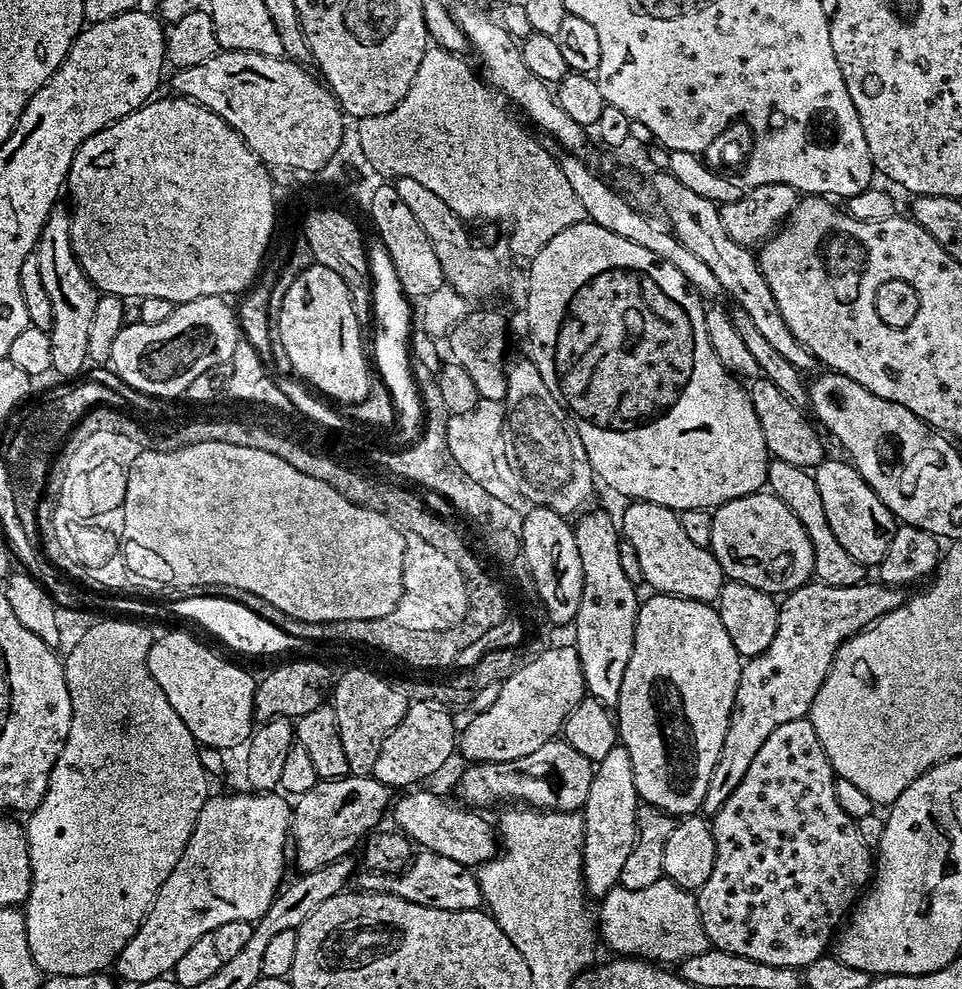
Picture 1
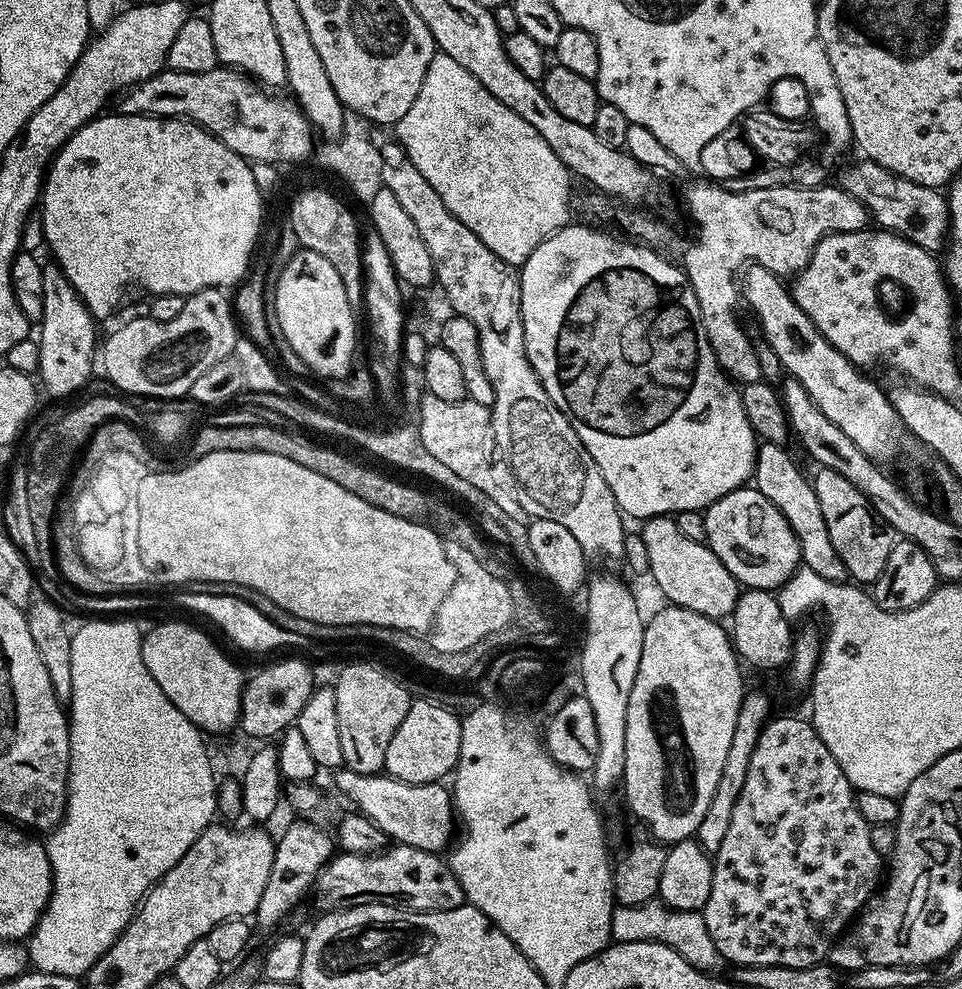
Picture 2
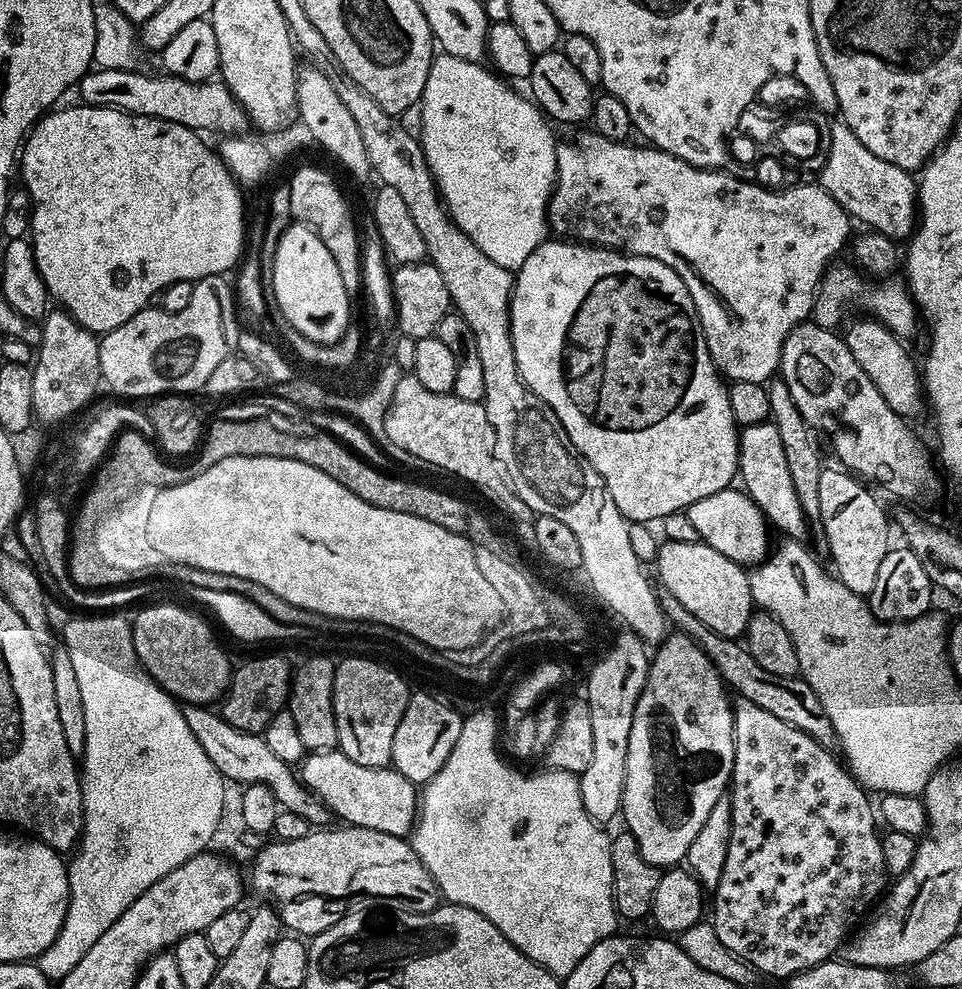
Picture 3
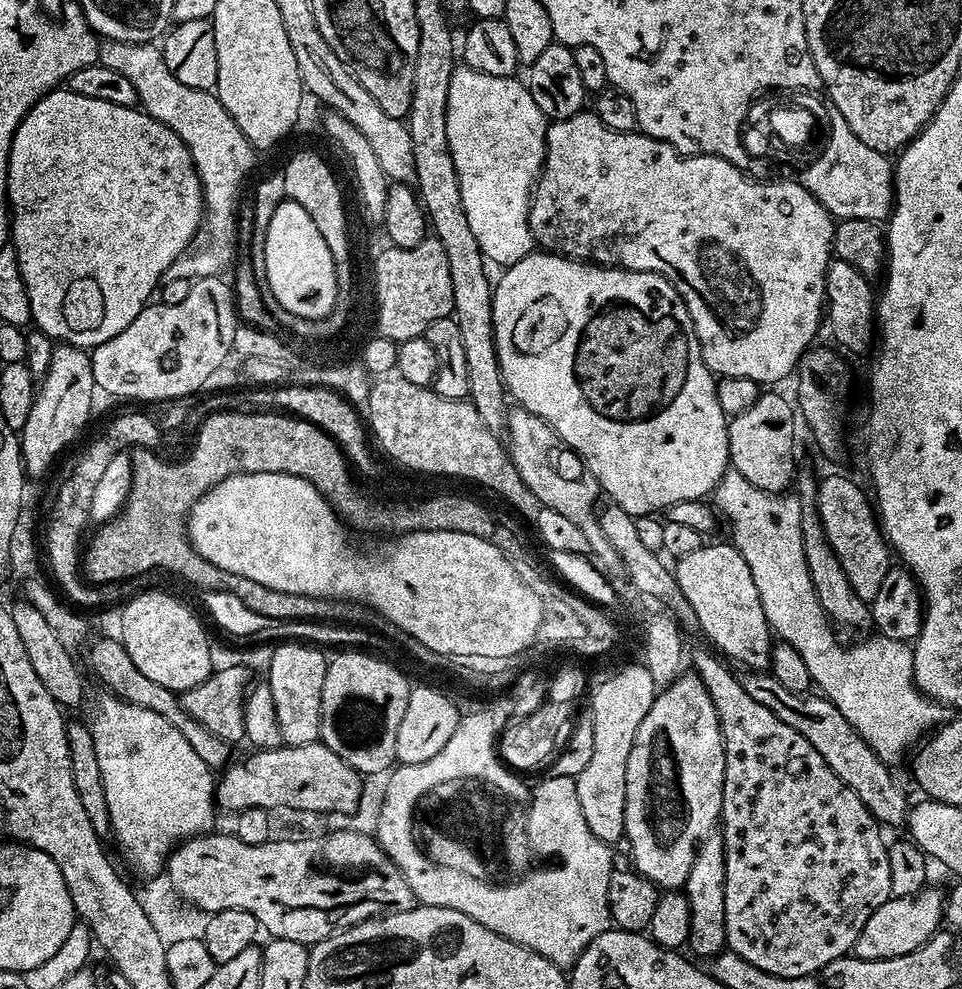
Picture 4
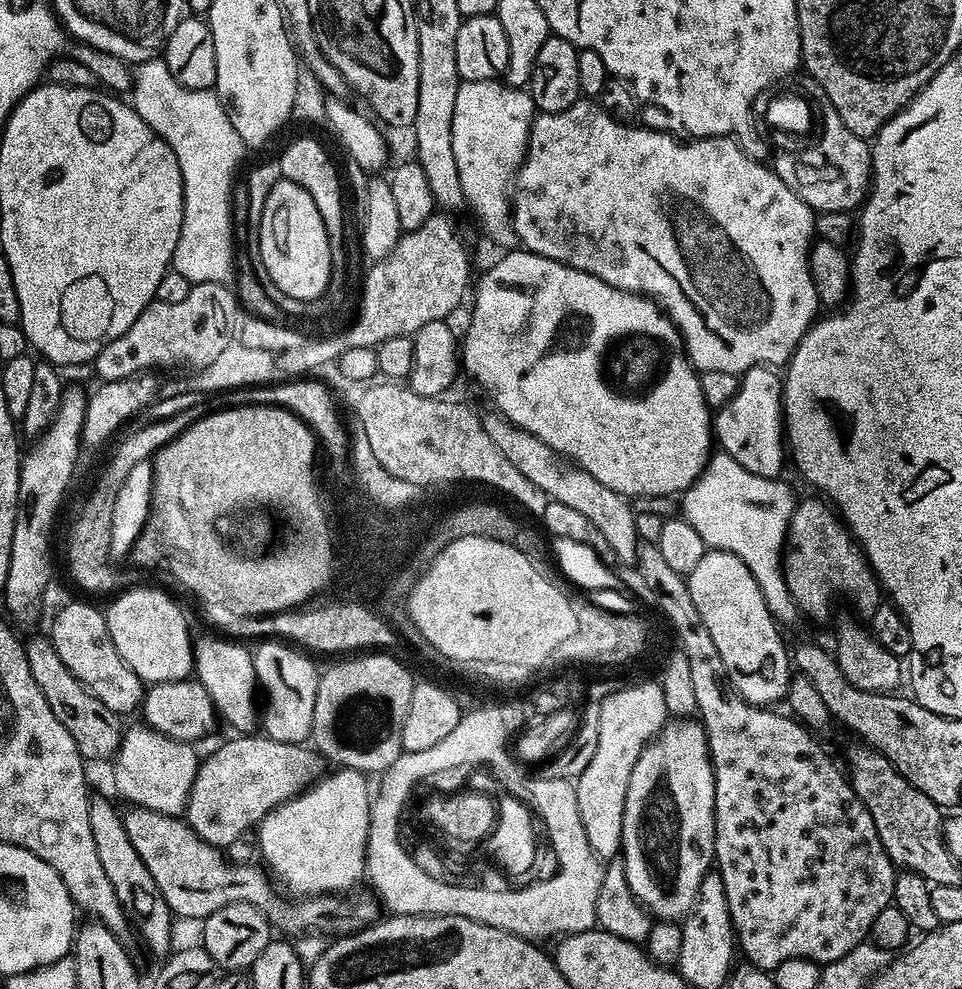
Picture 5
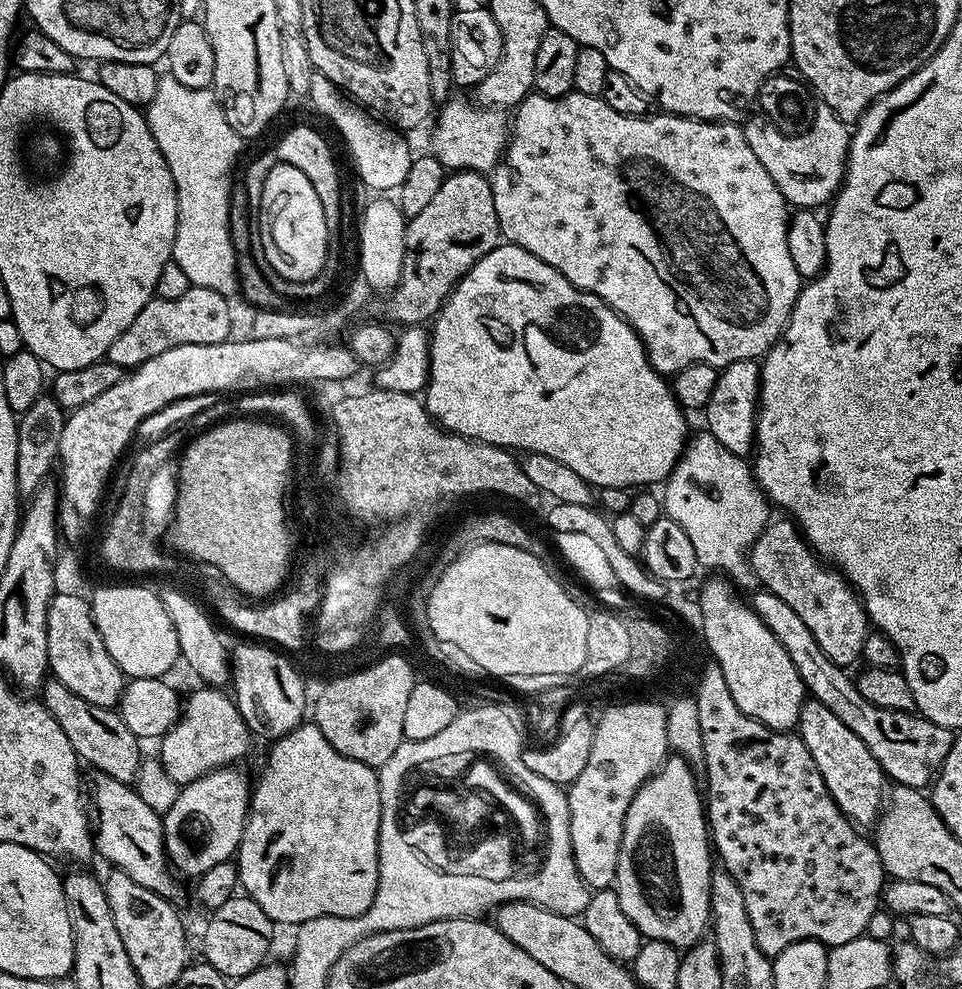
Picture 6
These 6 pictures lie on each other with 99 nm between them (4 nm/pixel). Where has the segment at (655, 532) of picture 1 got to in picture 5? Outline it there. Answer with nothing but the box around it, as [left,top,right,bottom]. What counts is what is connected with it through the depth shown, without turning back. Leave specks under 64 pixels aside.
[686,548,794,706]

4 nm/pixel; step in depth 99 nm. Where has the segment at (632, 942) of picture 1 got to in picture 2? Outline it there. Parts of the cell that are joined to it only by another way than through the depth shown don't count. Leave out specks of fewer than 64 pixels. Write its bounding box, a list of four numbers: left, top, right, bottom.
[612,902,722,973]

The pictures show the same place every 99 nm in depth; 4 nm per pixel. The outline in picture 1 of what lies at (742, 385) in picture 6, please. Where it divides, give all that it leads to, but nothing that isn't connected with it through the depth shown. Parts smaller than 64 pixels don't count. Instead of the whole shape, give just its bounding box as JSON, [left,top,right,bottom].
[767,459,865,588]

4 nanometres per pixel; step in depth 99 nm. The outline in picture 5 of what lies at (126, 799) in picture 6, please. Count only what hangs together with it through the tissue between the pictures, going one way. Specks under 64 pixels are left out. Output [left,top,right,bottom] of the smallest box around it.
[123,806,381,934]

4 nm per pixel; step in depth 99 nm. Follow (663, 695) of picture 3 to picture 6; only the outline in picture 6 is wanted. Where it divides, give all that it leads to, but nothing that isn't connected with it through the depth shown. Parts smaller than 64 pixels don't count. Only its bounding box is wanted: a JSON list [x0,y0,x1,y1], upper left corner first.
[614,754,714,950]

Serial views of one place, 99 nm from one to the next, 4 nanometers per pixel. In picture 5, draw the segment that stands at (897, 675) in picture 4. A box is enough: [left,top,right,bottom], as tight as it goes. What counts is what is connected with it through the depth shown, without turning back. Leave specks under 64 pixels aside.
[682,450,798,622]

